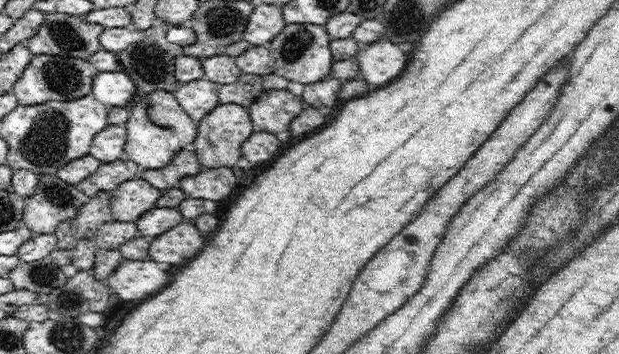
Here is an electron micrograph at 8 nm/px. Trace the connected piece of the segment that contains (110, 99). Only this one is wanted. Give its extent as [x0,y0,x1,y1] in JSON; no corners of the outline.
[92,70,136,110]

